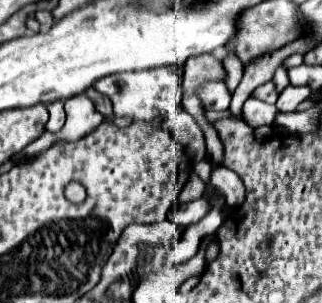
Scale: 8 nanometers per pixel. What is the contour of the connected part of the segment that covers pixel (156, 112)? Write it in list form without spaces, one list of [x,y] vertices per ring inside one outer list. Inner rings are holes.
[[[157,67],[157,69],[147,69],[147,71],[115,73],[115,75],[101,77],[99,81],[93,83],[93,89],[111,99],[113,111],[117,117],[131,117],[133,121],[147,121],[147,123],[161,121],[161,127],[167,129],[173,135],[173,139],[177,141],[177,145],[181,145],[185,149],[185,155],[191,159],[189,181],[185,183],[185,187],[177,195],[177,199],[181,203],[187,203],[187,201],[195,201],[195,199],[203,197],[203,193],[205,193],[205,183],[197,177],[193,167],[197,161],[203,161],[207,157],[207,149],[205,149],[205,137],[203,137],[201,127],[181,105],[181,79],[183,79],[183,71],[179,67],[175,67],[175,69],[173,67]]]

